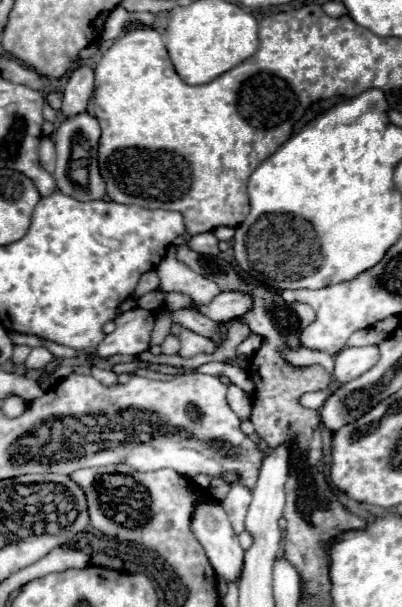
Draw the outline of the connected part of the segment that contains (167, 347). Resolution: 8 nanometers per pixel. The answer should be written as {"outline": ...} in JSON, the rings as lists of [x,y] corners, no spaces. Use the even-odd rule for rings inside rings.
{"outline":[[[168,334],[166,340],[162,342],[162,354],[178,354],[180,350],[180,340],[174,334]]]}

